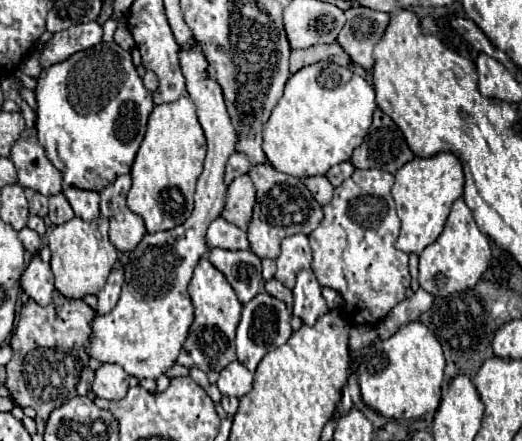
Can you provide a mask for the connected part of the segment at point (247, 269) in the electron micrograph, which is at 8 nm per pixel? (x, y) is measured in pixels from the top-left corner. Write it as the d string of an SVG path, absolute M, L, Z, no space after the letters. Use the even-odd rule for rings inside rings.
M210 249L208 261L228 279L242 303L248 303L260 291L262 265L252 251Z

